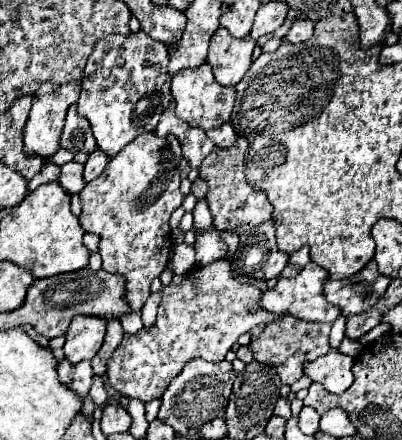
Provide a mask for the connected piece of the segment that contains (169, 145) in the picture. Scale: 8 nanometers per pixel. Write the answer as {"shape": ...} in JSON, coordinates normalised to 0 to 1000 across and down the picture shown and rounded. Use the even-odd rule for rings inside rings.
{"shape":[[[363,300],[308,332],[269,368],[264,391],[219,414],[199,436],[199,514],[214,527],[254,536],[254,609],[313,632],[313,686],[333,705],[299,723],[313,759],[353,750],[348,700],[373,673],[373,641],[403,623],[428,573],[418,495],[458,455],[448,436],[448,364],[453,336],[438,309],[398,314],[383,300]]]}

